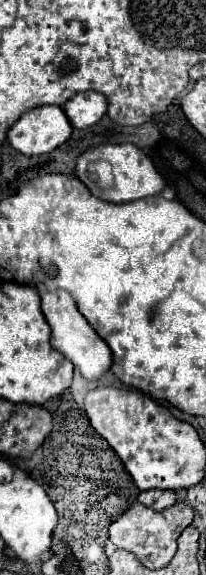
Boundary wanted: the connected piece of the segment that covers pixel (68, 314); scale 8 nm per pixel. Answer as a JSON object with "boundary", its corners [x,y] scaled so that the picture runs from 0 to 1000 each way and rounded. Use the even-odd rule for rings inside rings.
{"boundary":[[[155,490],[204,518],[204,546],[223,550],[243,570],[252,570],[252,602],[301,612],[388,647],[408,657],[427,661],[476,661],[505,647],[534,643],[544,637],[544,616],[534,605],[515,602],[515,595],[495,595],[495,588],[476,588],[476,581],[447,574],[447,567],[417,560],[417,553],[369,539],[369,522],[350,518],[350,511],[330,511],[320,504],[272,504],[243,508],[214,494],[175,494]]]}

